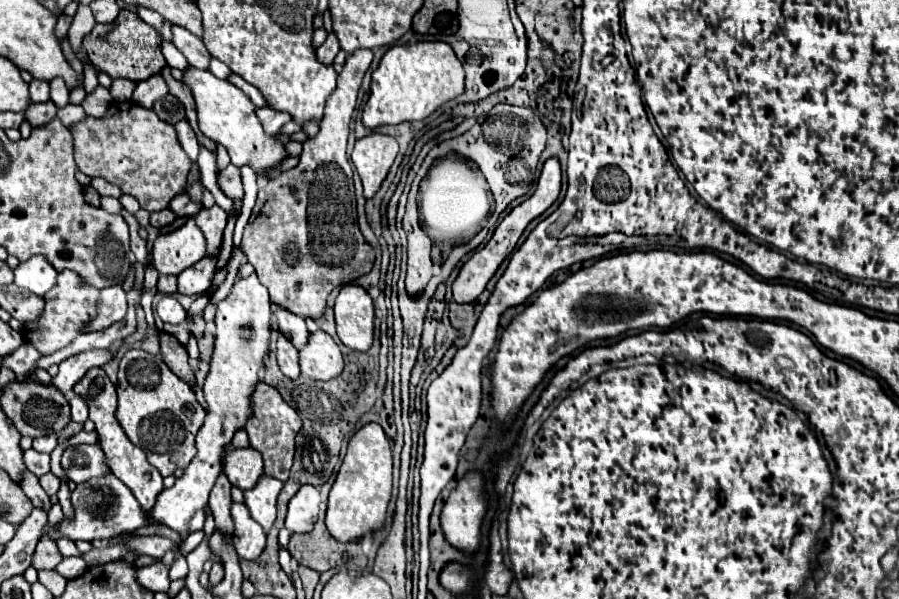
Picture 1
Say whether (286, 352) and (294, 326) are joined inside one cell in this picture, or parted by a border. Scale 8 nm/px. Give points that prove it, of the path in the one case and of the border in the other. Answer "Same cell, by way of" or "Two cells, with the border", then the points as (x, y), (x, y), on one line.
Two cells, with the border (279, 332), (282, 332), (283, 334), (289, 336), (289, 338), (291, 338), (291, 340), (293, 341), (294, 347), (296, 347), (297, 350), (299, 350)

